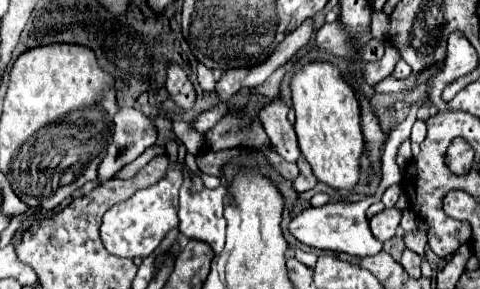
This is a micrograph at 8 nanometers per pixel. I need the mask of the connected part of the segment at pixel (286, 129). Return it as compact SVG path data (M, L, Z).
M277 98L261 108L259 118L265 126L265 132L271 138L273 150L281 154L287 162L295 162L301 156L301 150L297 144L293 124L287 120L287 112L289 112L287 104L281 98Z

